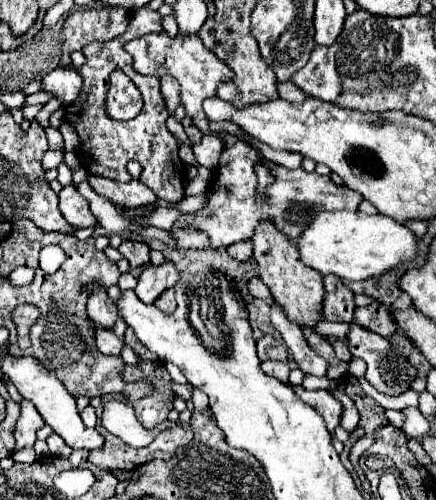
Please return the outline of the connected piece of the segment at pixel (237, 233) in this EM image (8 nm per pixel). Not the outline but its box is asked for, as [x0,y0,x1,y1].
[175,134,363,250]

